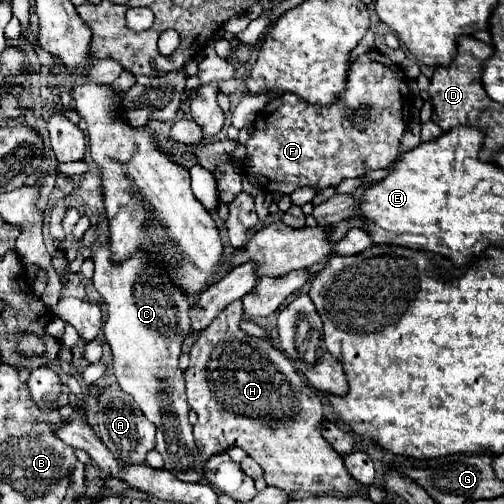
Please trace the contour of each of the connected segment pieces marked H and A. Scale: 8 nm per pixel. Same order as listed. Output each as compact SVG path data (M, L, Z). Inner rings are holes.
M241 300L231 302L195 340L189 356L191 364L185 372L187 382L187 402L197 412L199 420L193 426L195 444L203 460L227 450L231 446L243 448L265 474L267 486L281 488L289 494L307 492L313 496L321 494L343 494L349 496L361 490L361 484L349 476L343 458L331 448L331 444L321 436L323 424L323 404L319 394L301 380L293 370L289 358L279 352L269 340L253 338L239 328L241 322Z
M119 384L109 386L99 398L97 432L101 436L101 442L113 452L115 460L119 460L121 466L145 464L147 454L155 448L155 428L153 428L153 424L149 424L149 420L145 420L145 416L139 412L133 398L125 392L121 392Z

